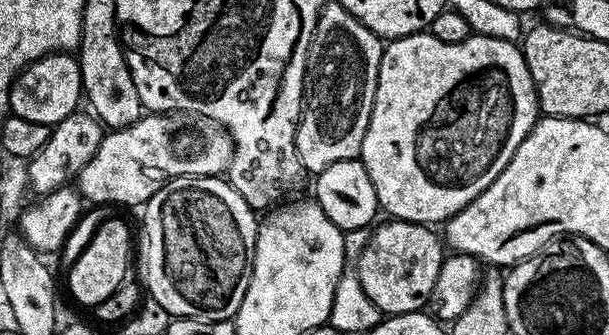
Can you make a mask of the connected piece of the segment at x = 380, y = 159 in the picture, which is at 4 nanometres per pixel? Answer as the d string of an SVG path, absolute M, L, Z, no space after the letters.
M426 30L389 41L382 49L376 98L360 157L372 178L379 209L395 220L441 225L496 182L539 119L532 74L517 43L471 34L464 42L449 44Z

